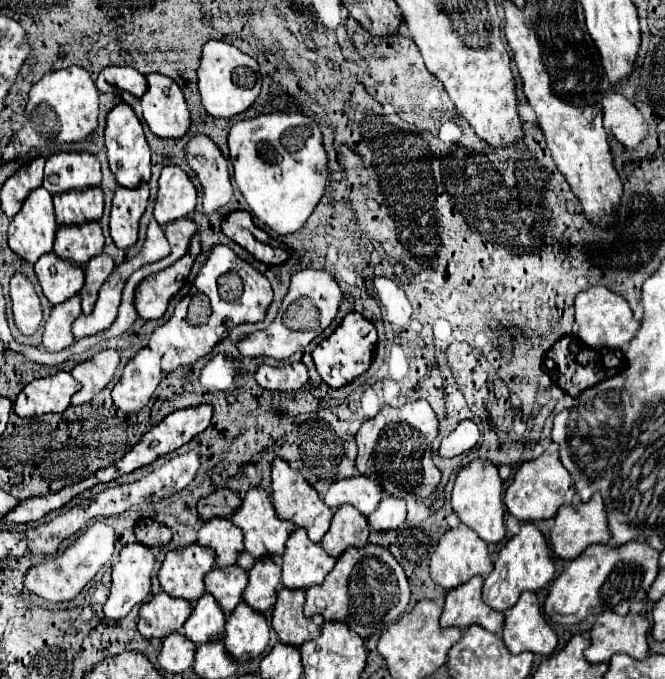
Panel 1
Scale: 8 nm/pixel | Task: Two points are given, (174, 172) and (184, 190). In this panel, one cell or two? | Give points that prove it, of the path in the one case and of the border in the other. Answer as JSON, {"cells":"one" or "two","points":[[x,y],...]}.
{"cells":"one","points":[[183,180]]}

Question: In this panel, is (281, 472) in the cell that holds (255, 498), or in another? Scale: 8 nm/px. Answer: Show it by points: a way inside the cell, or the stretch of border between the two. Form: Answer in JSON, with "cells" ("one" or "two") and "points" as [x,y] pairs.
{"cells":"two","points":[[270,493],[276,515],[280,519],[283,519],[284,521],[291,521],[291,524],[294,524],[297,528]]}

